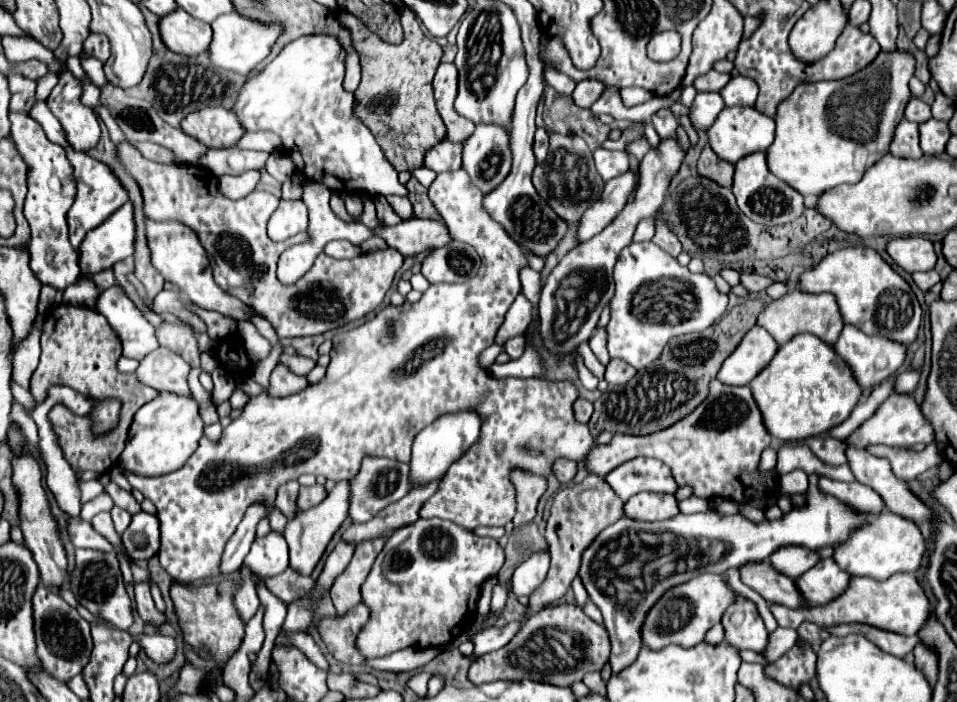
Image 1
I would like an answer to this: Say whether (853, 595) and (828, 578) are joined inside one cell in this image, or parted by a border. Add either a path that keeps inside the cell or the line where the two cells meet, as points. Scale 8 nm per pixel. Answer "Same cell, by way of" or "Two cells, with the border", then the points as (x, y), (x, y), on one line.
Two cells, with the border (803, 607), (803, 609), (812, 609), (816, 606), (825, 606), (829, 601), (842, 594), (848, 587), (851, 577)

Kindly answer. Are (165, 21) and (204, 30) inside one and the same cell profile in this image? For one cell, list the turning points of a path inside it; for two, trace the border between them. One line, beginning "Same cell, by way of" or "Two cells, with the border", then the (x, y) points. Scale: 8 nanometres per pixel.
Same cell, by way of (185, 28)

